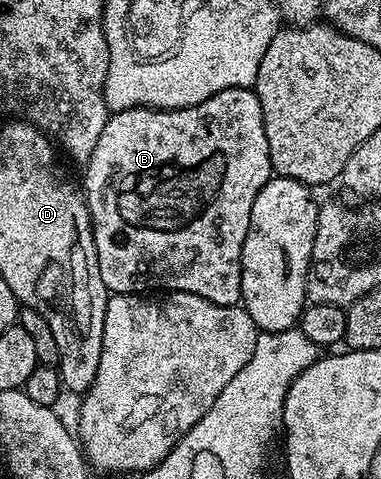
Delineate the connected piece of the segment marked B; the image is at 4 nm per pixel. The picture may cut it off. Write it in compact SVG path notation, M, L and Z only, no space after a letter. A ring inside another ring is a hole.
M251 88L218 91L218 95L206 99L200 105L191 105L185 109L142 108L112 113L106 127L102 127L102 135L98 135L98 143L94 143L94 151L83 169L82 192L87 200L88 214L92 220L98 271L109 294L144 295L149 291L171 291L193 293L210 303L219 305L234 305L240 301L240 256L246 231L250 227L250 211L254 207L254 199L258 191L262 191L262 187L274 173L266 147L262 103Z

